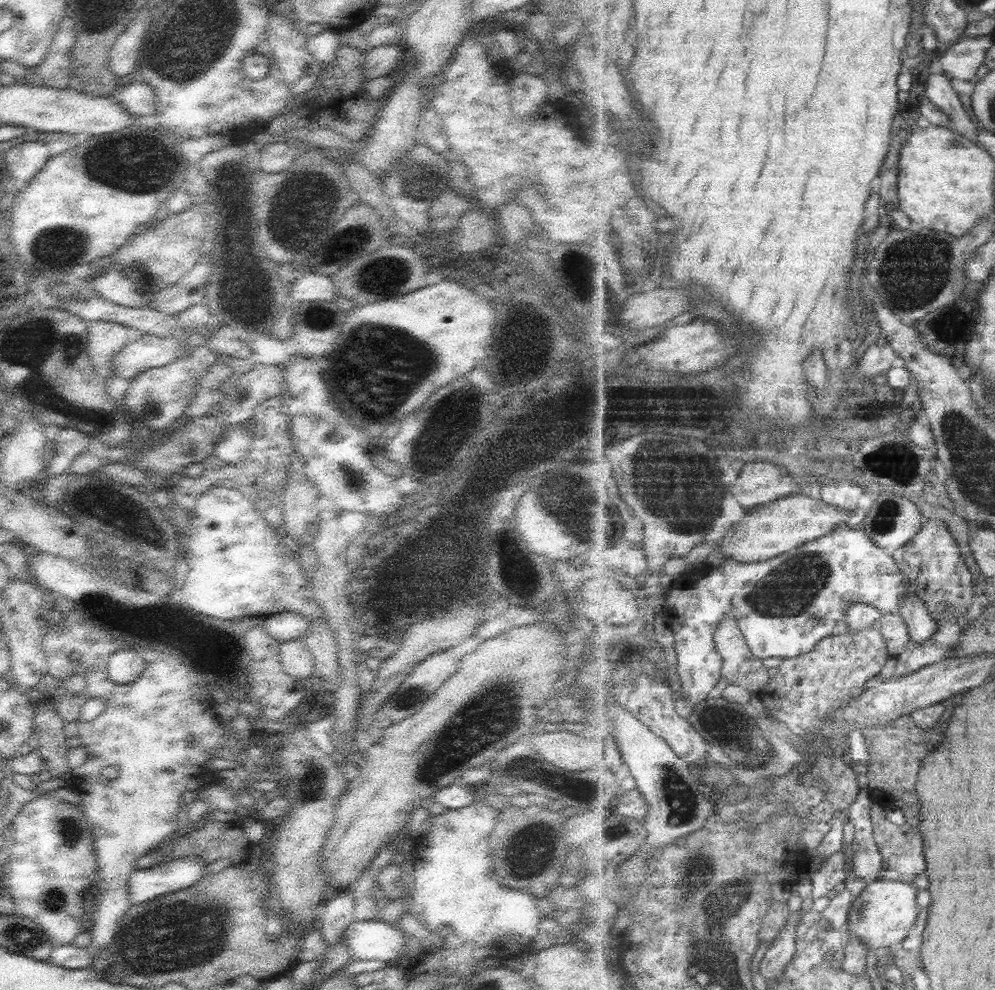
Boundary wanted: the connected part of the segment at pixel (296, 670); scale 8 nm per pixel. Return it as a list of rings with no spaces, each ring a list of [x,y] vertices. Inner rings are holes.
[[[304,639],[289,640],[281,643],[280,662],[282,668],[294,678],[306,682],[315,672],[315,660],[312,651]]]

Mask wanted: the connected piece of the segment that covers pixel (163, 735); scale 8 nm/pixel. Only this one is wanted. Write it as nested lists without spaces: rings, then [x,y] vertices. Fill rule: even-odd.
[[[81,621],[78,624],[64,624],[62,627],[49,626],[48,632],[44,637],[43,647],[46,651],[48,672],[50,675],[54,676],[54,678],[58,678],[60,681],[58,689],[54,690],[49,697],[56,701],[59,715],[65,720],[65,724],[79,720],[80,712],[82,712],[81,708],[84,706],[84,704],[86,704],[86,702],[88,702],[88,700],[92,698],[104,698],[106,701],[105,710],[98,717],[91,721],[81,721],[80,723],[78,739],[80,740],[80,746],[82,746],[87,753],[87,760],[79,768],[71,770],[72,778],[70,781],[70,786],[81,795],[80,810],[85,814],[86,819],[90,822],[91,830],[95,840],[95,849],[97,854],[97,880],[95,881],[94,886],[96,887],[96,890],[98,890],[98,894],[96,894],[96,910],[93,913],[94,924],[92,924],[89,931],[92,933],[90,945],[95,948],[96,955],[98,955],[98,953],[103,952],[106,946],[108,946],[108,944],[114,940],[114,936],[116,936],[118,929],[120,928],[121,919],[126,912],[128,912],[128,909],[133,905],[132,899],[130,899],[129,884],[130,876],[135,873],[134,866],[136,866],[138,858],[142,858],[144,854],[148,854],[148,850],[156,848],[160,842],[164,842],[164,840],[166,840],[166,838],[168,838],[168,836],[170,836],[170,834],[176,830],[178,816],[185,805],[183,798],[184,793],[186,791],[190,791],[196,794],[198,791],[200,791],[201,786],[212,786],[214,782],[220,783],[219,774],[213,770],[210,771],[209,765],[210,761],[218,758],[216,757],[216,750],[223,749],[223,744],[226,740],[228,740],[228,734],[218,731],[218,721],[214,713],[214,709],[217,705],[216,702],[214,702],[214,698],[210,696],[210,691],[204,686],[204,682],[202,682],[200,674],[198,674],[196,670],[192,670],[190,666],[186,666],[184,662],[180,662],[176,656],[170,654],[169,652],[162,652],[152,648],[142,648],[141,646],[138,646],[138,648],[136,648],[136,646],[132,646],[131,648],[137,650],[144,657],[145,669],[142,671],[142,674],[136,680],[134,680],[134,682],[131,682],[130,684],[116,684],[113,680],[110,680],[110,677],[107,674],[106,664],[108,664],[109,658],[112,656],[112,654],[126,646],[121,638],[114,638],[104,629],[92,629],[91,626],[85,621]],[[74,653],[82,656],[80,657],[80,663],[78,663],[78,665],[70,661],[70,655]],[[76,673],[84,675],[87,681],[84,690],[77,695],[73,694],[71,691],[68,691],[68,689],[66,689],[62,684],[62,681],[74,676]],[[110,766],[116,767],[119,771],[118,778],[115,780],[107,780],[104,776],[102,776],[102,771]]]

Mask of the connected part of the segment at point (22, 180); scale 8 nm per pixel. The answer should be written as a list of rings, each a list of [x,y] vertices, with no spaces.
[[[45,142],[14,146],[6,156],[8,186],[16,191],[26,188],[52,157],[50,148],[50,144]]]

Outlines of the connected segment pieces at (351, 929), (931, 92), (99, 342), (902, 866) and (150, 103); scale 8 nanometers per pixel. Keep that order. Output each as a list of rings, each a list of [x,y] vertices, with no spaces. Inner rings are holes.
[[[379,920],[352,922],[344,931],[351,962],[359,960],[384,960],[397,958],[404,950],[407,933]]]
[[[934,72],[927,82],[925,96],[953,118],[953,124],[950,126],[952,130],[967,133],[965,135],[971,138],[970,134],[977,132],[974,125],[976,123],[964,107],[960,93],[954,88],[952,77],[946,72]]]
[[[96,321],[89,324],[88,354],[98,374],[105,375],[110,368],[110,359],[126,347],[137,333],[124,324]]]
[[[879,803],[872,804],[871,808],[875,835],[885,856],[886,869],[897,870],[906,878],[925,873],[929,866],[921,827],[909,823],[903,826],[892,824],[886,816],[887,809]]]
[[[134,82],[124,86],[121,92],[121,103],[131,116],[139,118],[155,114],[158,97],[148,82]]]

